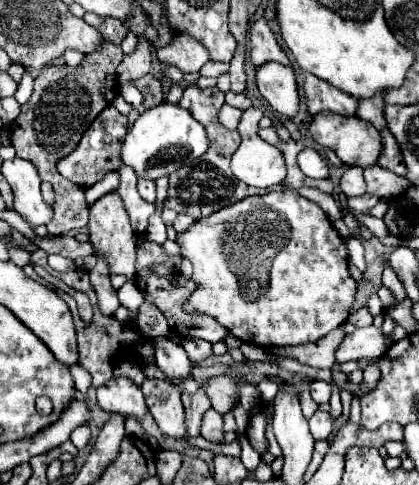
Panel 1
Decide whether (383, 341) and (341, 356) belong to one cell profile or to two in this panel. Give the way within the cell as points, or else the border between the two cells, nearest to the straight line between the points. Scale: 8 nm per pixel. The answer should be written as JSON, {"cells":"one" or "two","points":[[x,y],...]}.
{"cells":"one","points":[[362,351]]}

